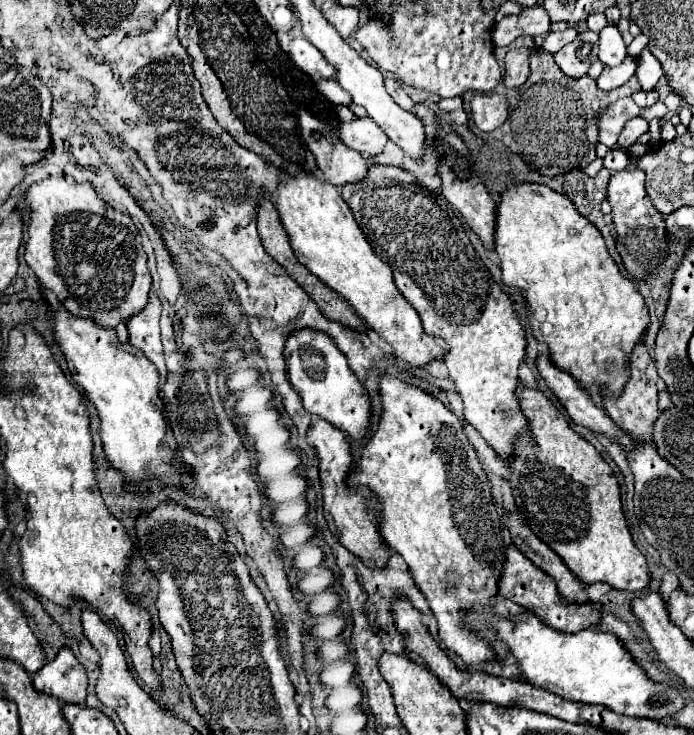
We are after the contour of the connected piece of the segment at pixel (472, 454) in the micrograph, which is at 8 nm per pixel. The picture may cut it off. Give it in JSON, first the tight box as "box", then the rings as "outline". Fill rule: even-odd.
{"box":[346,373,506,665],"outline":[[[380,373],[380,397],[382,415],[378,429],[370,435],[362,447],[362,453],[354,459],[354,467],[350,469],[346,483],[348,487],[368,487],[382,505],[378,521],[380,535],[404,557],[408,571],[438,619],[440,639],[444,645],[454,649],[454,653],[460,655],[466,665],[492,659],[494,651],[472,631],[468,631],[458,615],[460,609],[468,609],[476,601],[482,605],[490,605],[494,601],[496,581],[504,563],[506,547],[498,527],[498,509],[490,499],[490,487],[486,485],[484,469],[480,467],[474,447],[466,439],[460,419],[434,395],[404,383],[390,373]]]}

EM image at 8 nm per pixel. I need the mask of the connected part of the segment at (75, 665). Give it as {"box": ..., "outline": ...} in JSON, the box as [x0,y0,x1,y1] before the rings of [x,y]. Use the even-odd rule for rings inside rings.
{"box":[34,647,88,705],"outline":[[[64,647],[58,651],[56,659],[46,663],[34,675],[34,687],[42,693],[58,697],[64,703],[84,705],[88,677],[82,663],[74,657],[74,653]]]}

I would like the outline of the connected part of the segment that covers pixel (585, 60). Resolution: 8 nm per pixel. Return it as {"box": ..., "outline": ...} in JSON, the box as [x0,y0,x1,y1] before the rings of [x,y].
{"box":[554,31,598,79],"outline":[[[582,31],[570,45],[562,47],[562,51],[554,55],[554,61],[564,75],[578,79],[586,75],[592,61],[596,61],[596,43],[598,43],[598,33]]]}

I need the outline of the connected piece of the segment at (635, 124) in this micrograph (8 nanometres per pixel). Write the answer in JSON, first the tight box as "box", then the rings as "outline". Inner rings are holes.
{"box":[618,117,648,147],"outline":[[[634,117],[626,123],[624,131],[620,133],[620,139],[618,139],[618,147],[628,147],[632,143],[636,143],[636,139],[648,131],[648,121],[644,121],[642,117]]]}

